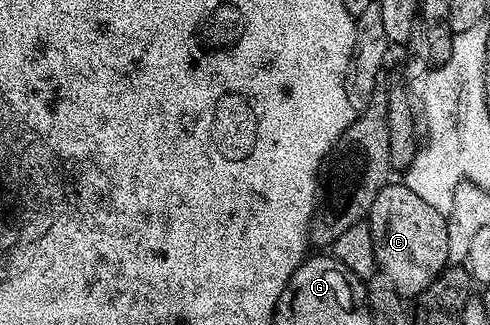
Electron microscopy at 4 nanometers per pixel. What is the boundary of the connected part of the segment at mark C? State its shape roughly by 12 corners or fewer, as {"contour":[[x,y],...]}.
{"contour":[[407,183],[378,190],[377,269],[405,298],[449,267],[448,222]]}

